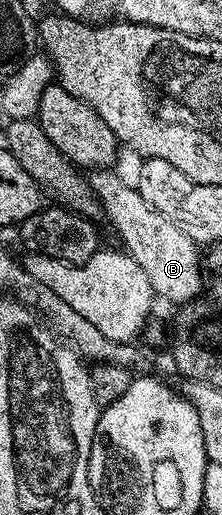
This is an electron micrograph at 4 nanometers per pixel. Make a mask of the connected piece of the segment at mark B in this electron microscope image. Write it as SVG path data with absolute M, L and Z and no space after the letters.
M103 167L92 172L89 177L91 192L101 206L102 216L108 217L119 237L123 240L122 248L149 275L151 289L160 298L174 303L186 303L204 292L203 269L200 246L177 223L165 219L140 195L134 184L126 185L110 168Z

